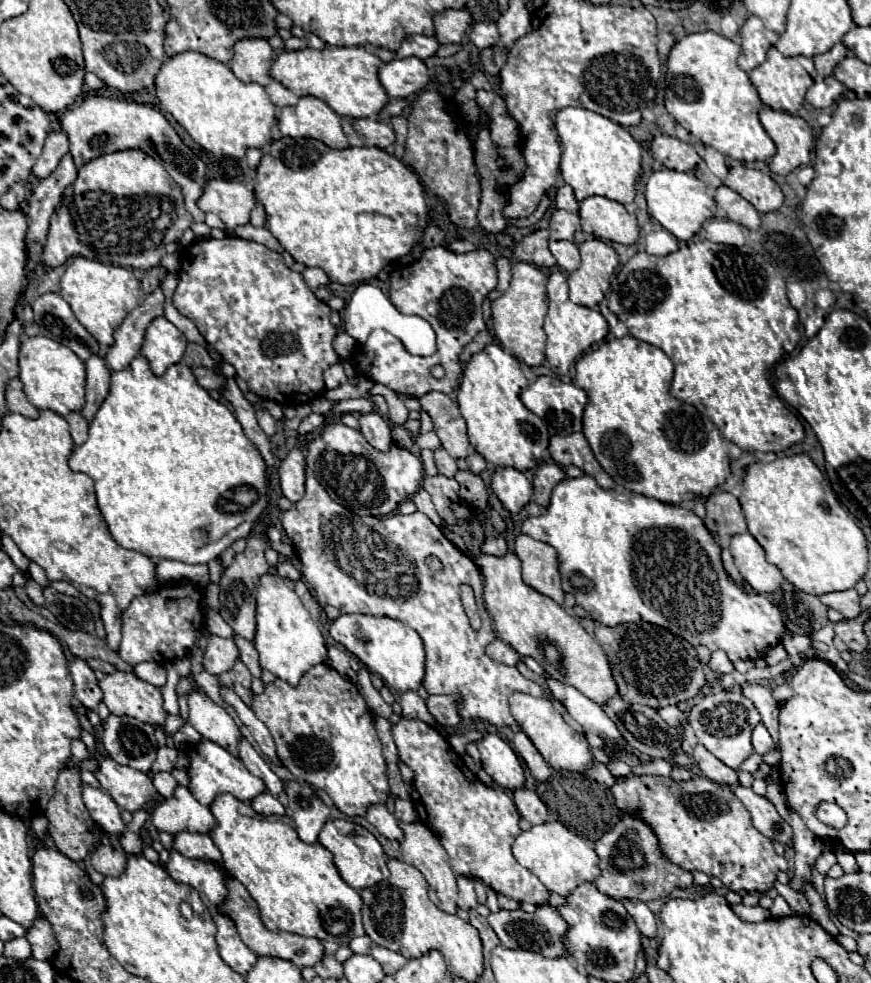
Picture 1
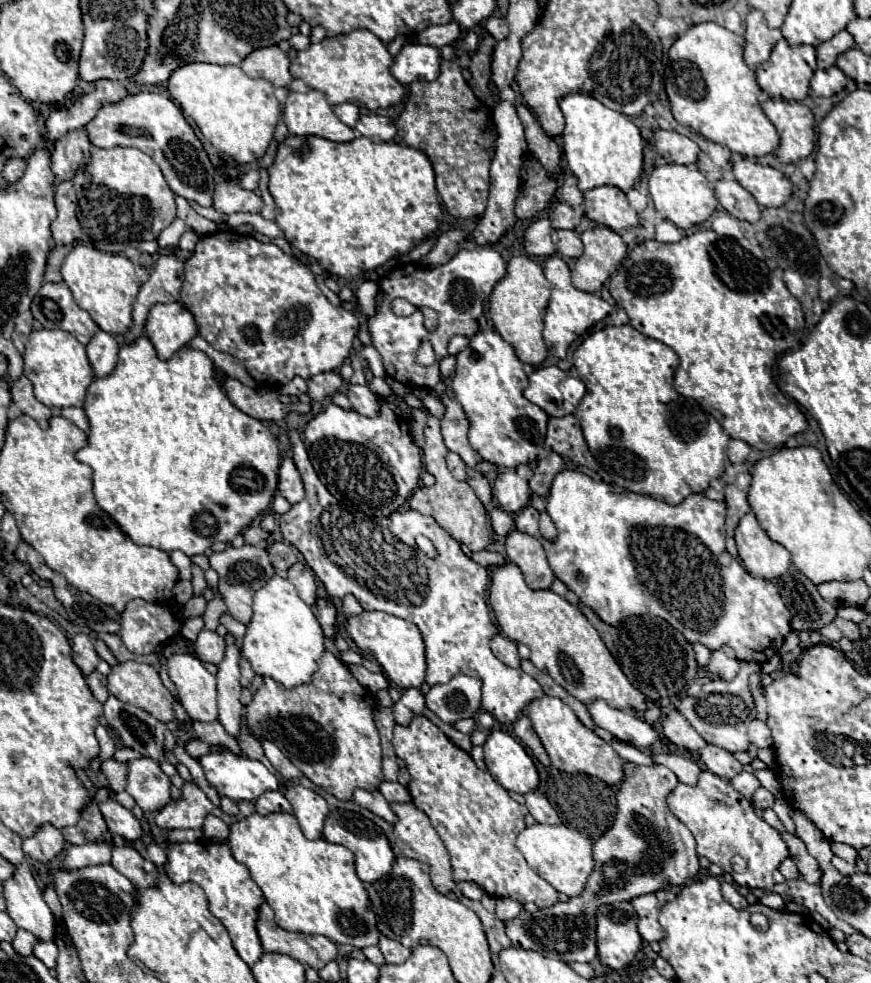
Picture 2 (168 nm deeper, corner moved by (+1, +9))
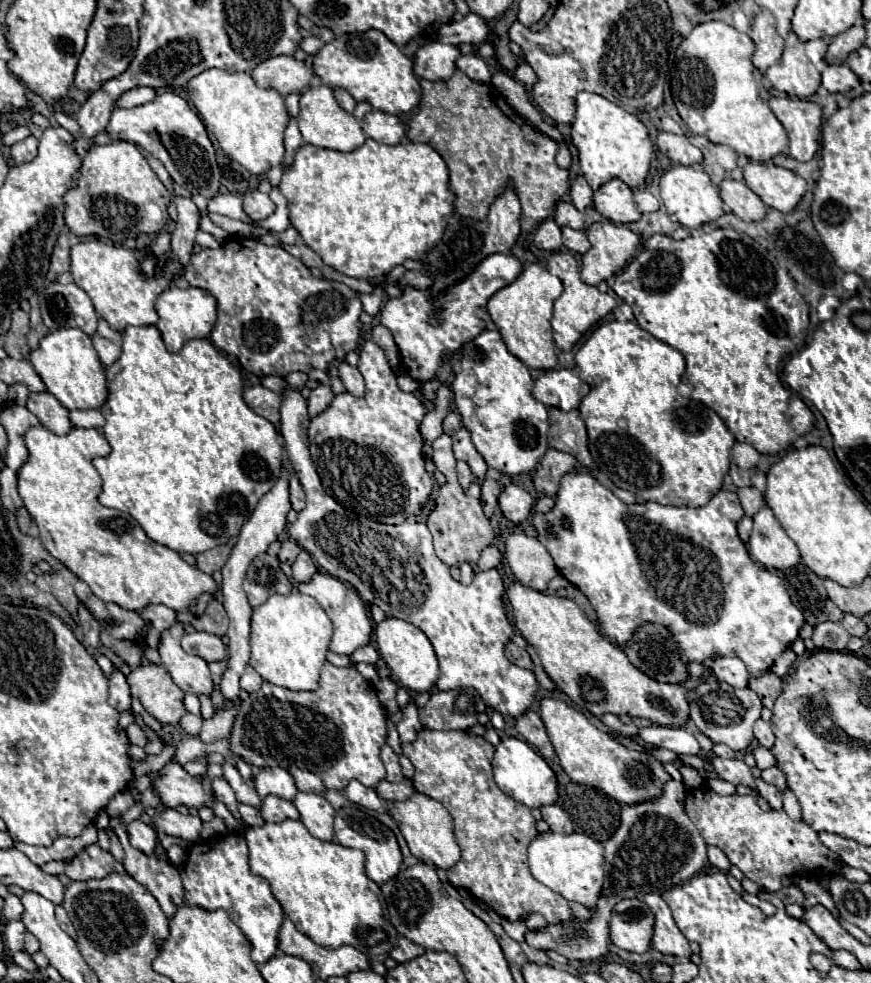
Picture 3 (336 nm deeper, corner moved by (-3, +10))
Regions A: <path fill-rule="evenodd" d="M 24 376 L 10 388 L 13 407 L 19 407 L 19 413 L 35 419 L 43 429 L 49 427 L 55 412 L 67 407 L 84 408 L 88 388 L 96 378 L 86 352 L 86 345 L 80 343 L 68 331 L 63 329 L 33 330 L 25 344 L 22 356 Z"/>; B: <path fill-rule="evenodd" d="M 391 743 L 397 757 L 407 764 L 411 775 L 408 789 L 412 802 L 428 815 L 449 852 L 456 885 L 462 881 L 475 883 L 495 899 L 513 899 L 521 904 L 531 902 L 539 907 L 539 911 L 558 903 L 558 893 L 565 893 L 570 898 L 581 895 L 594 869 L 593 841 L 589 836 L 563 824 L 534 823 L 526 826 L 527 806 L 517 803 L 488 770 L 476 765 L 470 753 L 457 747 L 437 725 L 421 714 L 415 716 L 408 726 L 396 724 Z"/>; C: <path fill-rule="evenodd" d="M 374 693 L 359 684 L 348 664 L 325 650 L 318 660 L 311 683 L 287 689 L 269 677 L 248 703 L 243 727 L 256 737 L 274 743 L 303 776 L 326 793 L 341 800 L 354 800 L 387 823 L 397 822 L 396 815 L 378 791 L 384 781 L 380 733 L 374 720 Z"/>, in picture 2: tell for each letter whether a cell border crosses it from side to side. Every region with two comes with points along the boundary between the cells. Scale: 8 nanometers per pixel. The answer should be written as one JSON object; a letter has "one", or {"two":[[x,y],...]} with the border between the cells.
{"A":{"two":[[24,375],[33,387],[34,396],[55,411]]},"B":{"two":[[526,826],[516,837],[516,848],[522,854],[524,860],[558,892]]},"C":{"two":[[377,790],[357,788],[352,792],[352,799]]}}

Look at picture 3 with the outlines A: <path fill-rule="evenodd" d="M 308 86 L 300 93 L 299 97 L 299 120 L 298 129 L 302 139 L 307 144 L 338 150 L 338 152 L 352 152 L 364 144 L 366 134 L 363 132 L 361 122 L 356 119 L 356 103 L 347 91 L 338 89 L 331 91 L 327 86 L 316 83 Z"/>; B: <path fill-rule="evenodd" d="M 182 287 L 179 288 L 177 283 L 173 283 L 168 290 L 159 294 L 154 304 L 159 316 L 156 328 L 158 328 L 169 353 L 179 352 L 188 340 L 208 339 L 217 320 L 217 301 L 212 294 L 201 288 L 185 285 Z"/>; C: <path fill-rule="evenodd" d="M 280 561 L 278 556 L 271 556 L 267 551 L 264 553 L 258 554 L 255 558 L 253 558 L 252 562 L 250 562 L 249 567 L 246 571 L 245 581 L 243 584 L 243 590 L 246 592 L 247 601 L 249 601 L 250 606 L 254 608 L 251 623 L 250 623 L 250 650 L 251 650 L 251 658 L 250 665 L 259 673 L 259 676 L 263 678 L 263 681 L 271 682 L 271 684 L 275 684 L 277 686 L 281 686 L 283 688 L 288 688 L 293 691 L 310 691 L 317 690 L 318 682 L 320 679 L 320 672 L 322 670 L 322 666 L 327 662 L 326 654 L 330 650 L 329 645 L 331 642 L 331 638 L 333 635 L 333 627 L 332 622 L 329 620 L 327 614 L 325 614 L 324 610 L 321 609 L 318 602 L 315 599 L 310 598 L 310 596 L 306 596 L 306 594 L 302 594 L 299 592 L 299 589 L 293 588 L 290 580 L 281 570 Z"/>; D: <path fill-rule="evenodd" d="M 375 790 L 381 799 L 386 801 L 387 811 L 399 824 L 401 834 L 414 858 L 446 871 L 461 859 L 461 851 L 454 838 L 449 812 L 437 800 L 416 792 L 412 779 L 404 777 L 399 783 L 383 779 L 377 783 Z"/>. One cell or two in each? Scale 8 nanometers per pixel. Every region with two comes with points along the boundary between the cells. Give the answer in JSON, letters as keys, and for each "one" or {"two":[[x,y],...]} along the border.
{"A":{"two":[[334,91],[333,95],[336,101],[348,113],[354,114]]},"B":"one","C":{"two":[[293,588],[286,594],[273,593],[254,609]]},"D":{"two":[[415,790],[404,800],[390,800],[386,802]]}}

